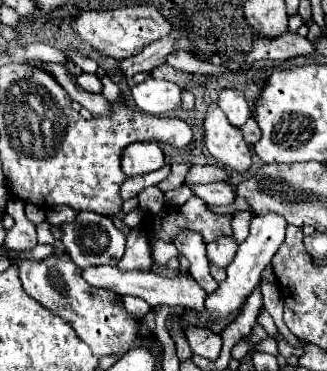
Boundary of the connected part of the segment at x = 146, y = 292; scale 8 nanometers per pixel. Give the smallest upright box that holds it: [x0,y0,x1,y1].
[82,257,206,311]

